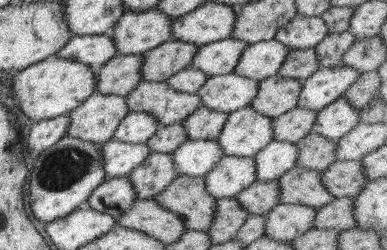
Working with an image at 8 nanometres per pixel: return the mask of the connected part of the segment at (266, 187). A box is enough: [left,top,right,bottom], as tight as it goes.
[235,180,279,215]

